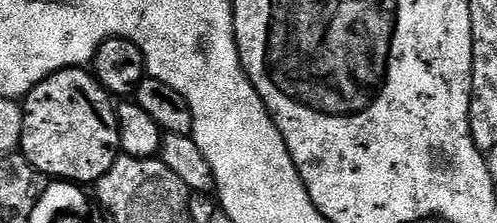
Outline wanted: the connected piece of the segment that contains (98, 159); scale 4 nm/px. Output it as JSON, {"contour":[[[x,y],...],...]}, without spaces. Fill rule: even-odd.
{"contour":[[[69,67],[46,77],[25,96],[21,116],[20,154],[46,177],[93,185],[119,157],[121,142],[114,100],[88,70]]]}

